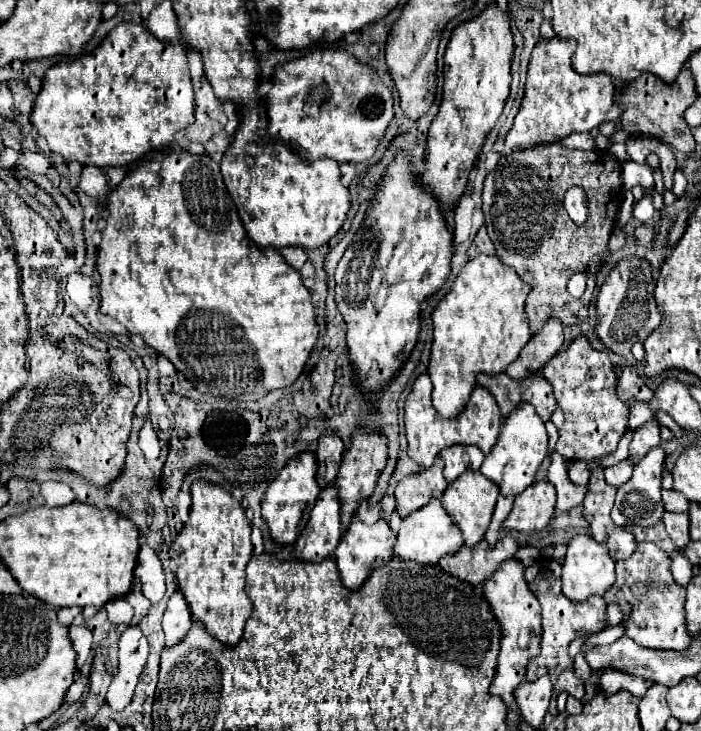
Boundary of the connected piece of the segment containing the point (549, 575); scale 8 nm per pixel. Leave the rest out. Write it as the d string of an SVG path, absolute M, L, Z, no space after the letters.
M539 561L531 567L525 569L525 581L531 589L531 593L537 597L543 609L543 639L541 639L541 653L537 659L529 663L527 669L527 681L537 681L543 675L549 675L553 683L553 701L555 697L565 691L577 699L583 697L585 693L585 681L575 675L573 669L573 659L567 653L567 647L571 641L579 635L595 635L597 631L607 629L607 615L605 615L605 599L603 597L591 597L589 601L583 601L581 605L569 601L561 593L561 565L557 561Z

